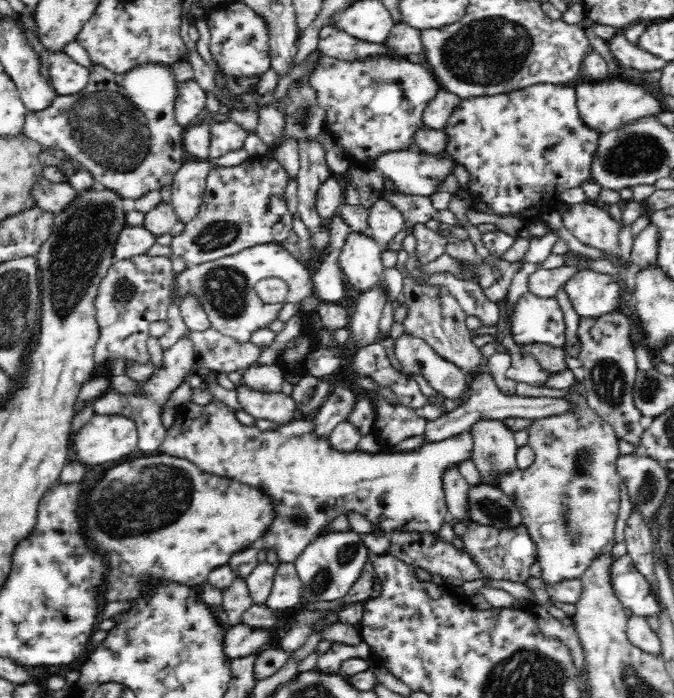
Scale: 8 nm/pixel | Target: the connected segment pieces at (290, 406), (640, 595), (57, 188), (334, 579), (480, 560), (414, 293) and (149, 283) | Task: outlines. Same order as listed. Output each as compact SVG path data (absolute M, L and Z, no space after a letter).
M242 384L237 389L237 397L243 410L254 418L264 418L279 426L297 420L295 400L284 393L262 393Z
M628 554L613 559L610 568L611 587L624 608L641 617L656 616L658 601L651 593L649 581L634 567Z
M42 179L37 184L36 190L37 206L46 209L48 212L59 213L62 209L74 203L73 200L80 194L80 191L70 183L48 183Z
M354 531L330 532L318 536L294 560L295 570L301 581L302 601L308 603L325 602L337 604L354 586L362 575L366 559L370 556L367 547Z
M454 523L453 528L456 536L463 540L466 553L480 565L482 573L488 579L523 584L526 584L529 580L530 569L537 560L537 547L531 540L525 526L516 527L513 531L499 531L497 528L490 526L477 526L477 524L465 526L465 524Z
M414 251L406 255L407 275L403 276L403 295L405 303L408 304L408 316L406 316L404 329L406 334L418 337L426 341L426 344L444 360L459 366L472 380L481 377L486 371L486 358L482 351L472 342L472 334L466 327L467 315L459 306L458 301L448 292L446 287L435 287L428 285L418 285L408 276L424 276L420 269L420 264Z
M141 254L130 256L124 260L113 261L108 268L106 276L102 277L98 286L98 292L92 302L95 309L94 322L98 327L98 340L94 346L94 369L92 377L96 376L111 377L108 373L110 364L118 358L126 358L139 362L140 367L150 362L150 353L147 349L148 326L155 320L165 320L168 307L171 305L171 286L175 274L172 271L172 261L164 256L150 256Z

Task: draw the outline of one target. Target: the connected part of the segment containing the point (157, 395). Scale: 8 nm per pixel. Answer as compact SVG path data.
M187 331L176 344L164 350L162 368L155 368L153 377L150 377L147 381L140 380L143 388L141 395L140 393L137 395L122 395L110 388L109 391L106 391L93 402L94 413L98 415L121 413L122 416L128 416L134 420L140 434L138 448L142 452L148 452L148 455L158 452L160 445L164 442L167 435L166 427L162 425L162 419L160 419L160 406L169 400L171 393L193 372L193 360L195 359L193 335L192 332Z

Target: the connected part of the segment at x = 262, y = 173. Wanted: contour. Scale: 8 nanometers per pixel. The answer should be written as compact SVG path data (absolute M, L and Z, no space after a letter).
M249 160L239 166L216 166L207 173L206 186L203 189L202 206L198 214L188 224L184 225L182 232L172 239L171 249L174 254L181 256L187 268L202 263L212 262L225 256L230 256L253 246L268 243L282 244L296 259L305 262L299 244L287 243L292 232L292 214L288 211L288 202L284 190L288 186L289 175L276 160Z

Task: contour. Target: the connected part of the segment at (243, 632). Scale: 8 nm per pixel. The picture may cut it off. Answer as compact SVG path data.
M241 622L235 625L227 624L222 636L223 652L228 659L242 659L250 653L270 648L271 636L274 633L273 630L258 630Z

